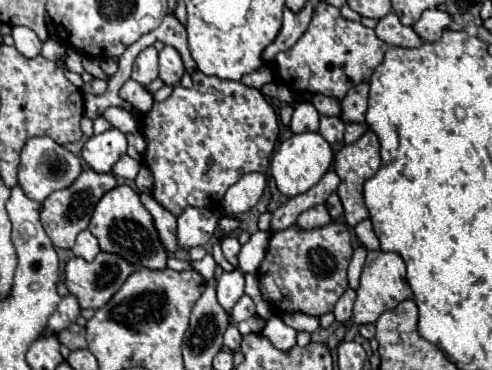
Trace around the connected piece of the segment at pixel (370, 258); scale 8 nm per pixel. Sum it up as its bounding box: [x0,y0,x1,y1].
[353,250,413,324]

